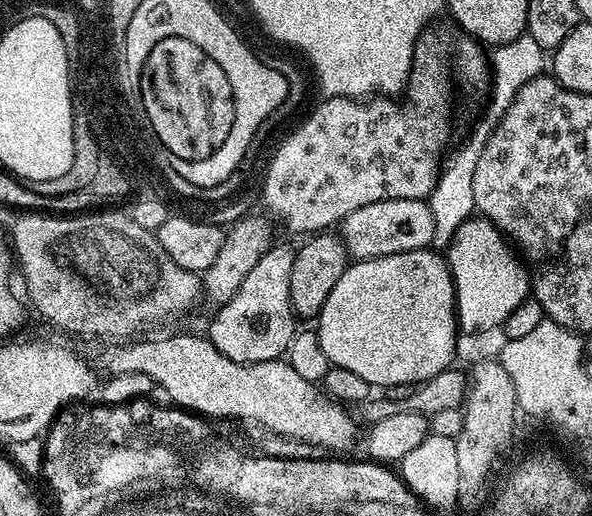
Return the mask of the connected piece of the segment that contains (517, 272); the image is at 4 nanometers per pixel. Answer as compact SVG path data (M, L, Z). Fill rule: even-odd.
M470 218L462 222L447 245L447 263L453 276L457 323L462 333L500 329L505 319L524 300L530 299L530 269L523 263L505 233L487 219Z

